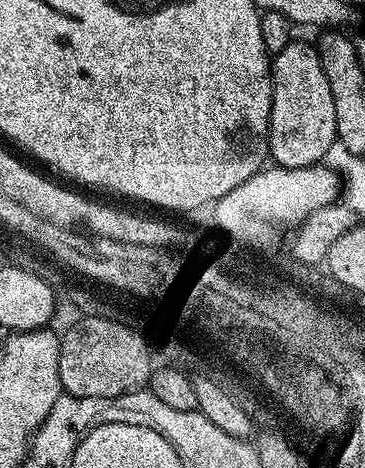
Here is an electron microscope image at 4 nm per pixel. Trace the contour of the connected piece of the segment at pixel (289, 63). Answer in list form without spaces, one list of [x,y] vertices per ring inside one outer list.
[[[298,38],[291,39],[290,44],[284,46],[279,52],[272,56],[272,75],[274,77],[274,93],[272,94],[272,114],[270,115],[270,154],[269,159],[279,168],[307,168],[313,164],[321,164],[326,160],[329,148],[337,141],[338,131],[336,130],[336,105],[332,103],[332,90],[328,87],[328,74],[324,74],[322,59],[317,47],[313,43],[305,44]]]

